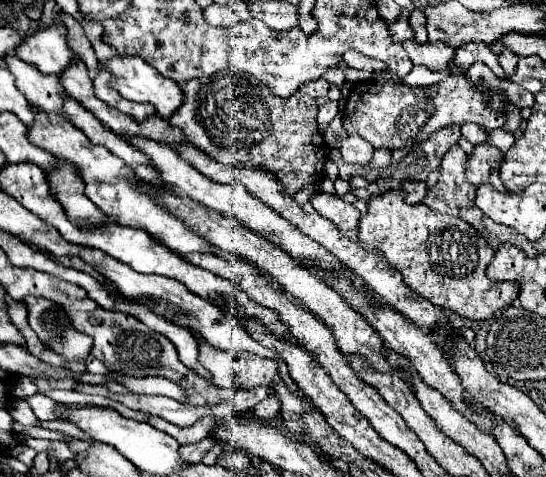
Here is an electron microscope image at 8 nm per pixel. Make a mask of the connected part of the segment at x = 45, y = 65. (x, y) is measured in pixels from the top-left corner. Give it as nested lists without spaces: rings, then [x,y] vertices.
[[[53,24],[35,32],[23,42],[23,46],[19,46],[17,56],[41,70],[41,74],[57,76],[77,60],[75,52],[67,44],[67,28],[63,24]]]

